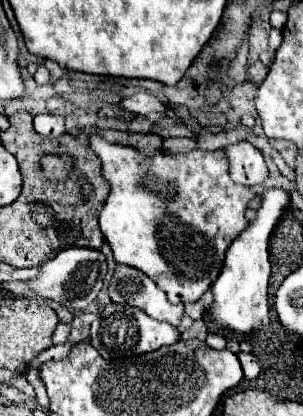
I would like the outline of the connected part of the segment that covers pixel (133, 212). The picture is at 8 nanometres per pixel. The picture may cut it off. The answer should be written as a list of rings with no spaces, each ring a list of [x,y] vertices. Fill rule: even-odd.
[[[97,136],[91,138],[91,150],[101,158],[103,178],[111,184],[109,198],[99,214],[99,226],[115,254],[117,264],[127,264],[131,268],[143,270],[161,290],[167,292],[167,300],[171,304],[199,300],[201,294],[219,276],[225,260],[225,252],[231,246],[231,242],[249,226],[245,218],[245,208],[249,200],[255,196],[251,188],[243,184],[235,184],[231,180],[225,150],[221,148],[215,152],[207,152],[197,148],[187,154],[171,156],[171,154],[159,152],[153,158],[147,158],[129,146],[111,144]],[[145,174],[151,174],[165,182],[173,182],[177,186],[177,196],[173,200],[165,200],[165,198],[159,198],[159,194],[153,194],[147,188],[139,186],[139,180]]]

